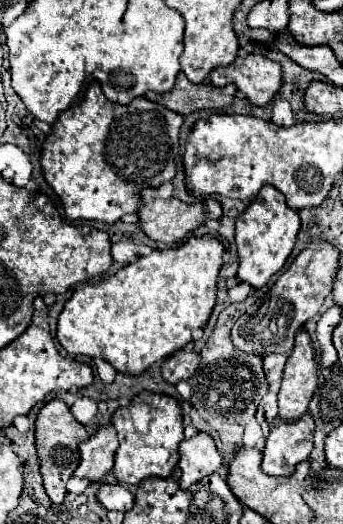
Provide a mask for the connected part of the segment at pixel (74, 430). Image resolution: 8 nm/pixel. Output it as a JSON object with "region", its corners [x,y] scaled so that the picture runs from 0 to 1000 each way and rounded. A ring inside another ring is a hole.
{"region":[[[155,761],[155,765],[131,769],[108,792],[102,811],[108,811],[108,819],[102,819],[108,868],[120,876],[120,906],[125,906],[131,937],[155,960],[184,960],[190,926],[195,926],[195,914],[213,906],[213,899],[230,887],[230,845],[254,842],[254,823],[213,796],[201,777],[178,761]]]}

